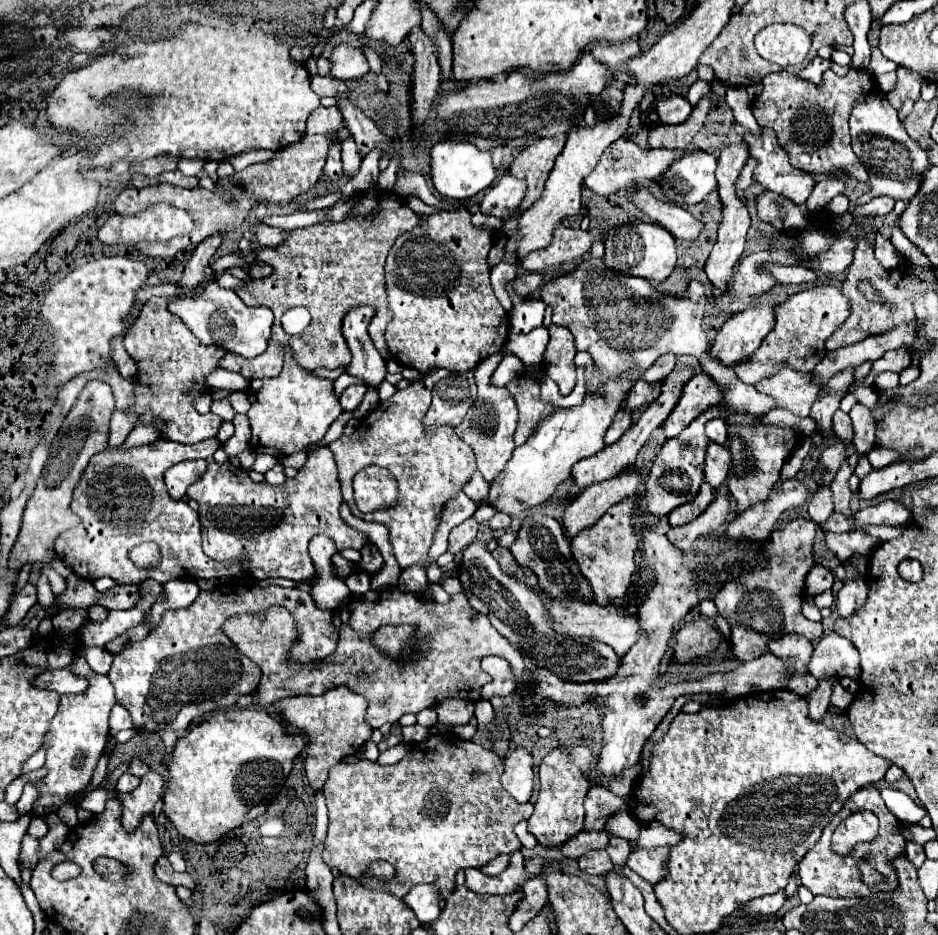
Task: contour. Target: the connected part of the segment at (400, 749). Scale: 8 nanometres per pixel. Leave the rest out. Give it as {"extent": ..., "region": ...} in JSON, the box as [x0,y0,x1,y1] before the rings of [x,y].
{"extent":[377,742,408,765],"region":[[[401,742],[400,744],[380,753],[377,762],[381,765],[395,764],[404,758],[408,751],[408,746]]]}

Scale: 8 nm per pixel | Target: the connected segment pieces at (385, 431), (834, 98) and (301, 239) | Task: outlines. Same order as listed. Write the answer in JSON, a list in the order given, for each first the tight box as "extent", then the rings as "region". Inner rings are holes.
[{"extent":[329,382,476,569],"region":[[[413,382],[405,390],[399,390],[391,398],[379,402],[377,410],[367,414],[351,436],[341,436],[329,444],[339,468],[343,500],[351,506],[355,516],[388,527],[393,554],[401,569],[429,560],[429,548],[441,522],[445,502],[455,498],[455,494],[476,471],[473,450],[457,436],[453,428],[441,426],[435,430],[435,434],[425,432],[421,420],[429,406],[431,390],[425,388],[425,384]],[[371,464],[387,468],[397,478],[401,502],[391,510],[361,514],[353,500],[353,476]]]},{"extent":[751,68,875,180],"region":[[[851,68],[845,76],[837,76],[833,70],[823,74],[821,84],[813,84],[789,72],[775,72],[761,80],[763,92],[751,102],[755,120],[761,126],[769,126],[779,136],[779,144],[789,154],[795,168],[811,174],[837,176],[845,174],[855,180],[869,180],[865,166],[851,150],[849,114],[857,100],[865,100],[875,88],[875,80],[865,70]]]},{"extent":[221,186,423,380],"region":[[[371,186],[355,194],[353,210],[341,222],[319,222],[307,228],[295,228],[287,232],[287,240],[279,246],[265,246],[255,252],[255,260],[269,264],[273,274],[259,280],[243,282],[243,288],[237,290],[237,296],[247,306],[269,306],[275,314],[273,338],[267,350],[253,358],[241,358],[239,354],[225,352],[221,358],[221,366],[231,372],[239,372],[247,380],[251,378],[273,378],[281,372],[283,358],[281,350],[291,348],[297,364],[305,370],[315,370],[319,366],[325,368],[345,368],[351,362],[351,352],[341,332],[341,322],[351,308],[370,305],[376,308],[368,332],[375,348],[384,359],[390,356],[384,338],[387,325],[392,319],[389,309],[385,263],[389,248],[397,240],[399,234],[413,230],[423,216],[415,214],[407,202],[391,190],[381,190],[379,186]],[[293,306],[303,306],[311,312],[311,326],[299,336],[289,336],[281,328],[281,316],[285,310]]]}]

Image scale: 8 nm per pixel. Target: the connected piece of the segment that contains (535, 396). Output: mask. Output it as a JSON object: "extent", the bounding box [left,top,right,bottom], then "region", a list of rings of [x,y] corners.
{"extent":[507,376,559,446],"region":[[[519,376],[507,384],[507,390],[513,394],[513,400],[519,408],[519,426],[515,432],[515,444],[521,446],[533,434],[541,418],[555,414],[559,408],[541,400],[541,384],[535,378]]]}

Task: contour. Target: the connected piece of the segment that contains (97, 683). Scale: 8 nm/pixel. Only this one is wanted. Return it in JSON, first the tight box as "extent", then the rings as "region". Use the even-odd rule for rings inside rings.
{"extent":[39,652,115,796],"region":[[[77,652],[77,656],[73,658],[73,662],[69,664],[69,668],[73,670],[73,674],[79,674],[81,678],[87,678],[89,686],[85,690],[85,694],[67,694],[59,698],[59,710],[55,714],[55,718],[51,720],[51,728],[45,734],[45,742],[49,746],[47,750],[47,762],[45,766],[49,768],[49,774],[39,780],[39,790],[41,794],[57,794],[57,796],[69,796],[69,794],[79,794],[83,792],[83,788],[89,784],[91,774],[97,766],[99,756],[103,754],[105,742],[109,738],[109,712],[115,706],[115,694],[113,694],[113,684],[109,682],[107,676],[99,676],[95,674],[87,660],[83,658],[83,652]],[[77,752],[85,752],[87,760],[85,766],[81,770],[73,768],[73,760],[77,756]]]}

